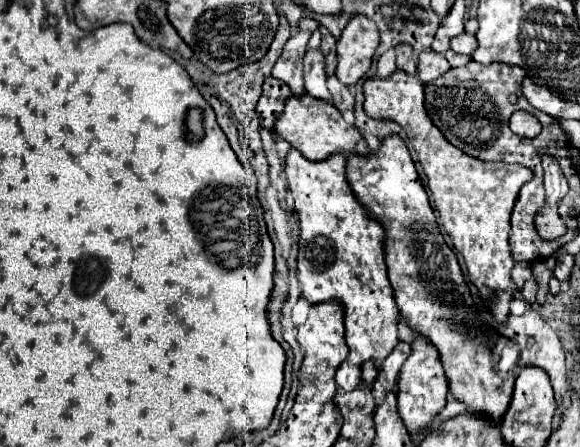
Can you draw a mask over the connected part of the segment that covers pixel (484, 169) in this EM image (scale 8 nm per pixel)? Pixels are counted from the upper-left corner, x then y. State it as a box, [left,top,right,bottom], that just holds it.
[363,70,533,322]

